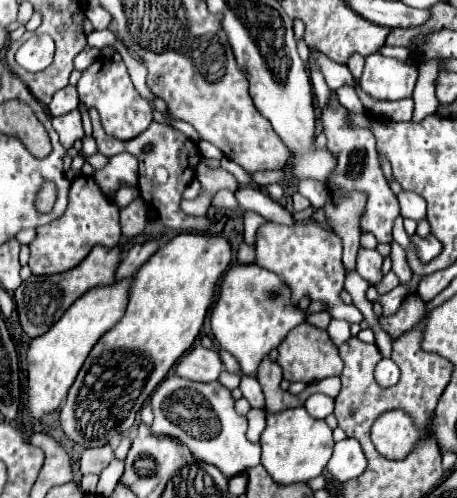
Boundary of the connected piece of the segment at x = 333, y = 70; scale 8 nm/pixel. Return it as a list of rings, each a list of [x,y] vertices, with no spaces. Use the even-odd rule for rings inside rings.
[[[310,52],[308,64],[316,64],[320,68],[320,72],[322,72],[322,76],[324,76],[324,80],[326,80],[326,84],[328,84],[328,88],[332,92],[338,90],[344,84],[354,86],[354,78],[352,78],[348,66],[340,66],[340,64],[332,62],[332,60],[326,60],[320,52]]]

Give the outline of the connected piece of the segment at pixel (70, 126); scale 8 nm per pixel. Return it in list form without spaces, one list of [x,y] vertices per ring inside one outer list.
[[[72,110],[72,112],[64,114],[64,116],[52,118],[52,126],[54,126],[54,130],[58,132],[60,144],[62,144],[66,150],[70,150],[76,140],[82,140],[82,138],[84,138],[80,110]]]

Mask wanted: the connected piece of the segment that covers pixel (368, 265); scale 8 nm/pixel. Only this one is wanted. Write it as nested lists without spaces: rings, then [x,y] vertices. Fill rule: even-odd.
[[[360,248],[356,260],[356,272],[370,282],[370,286],[378,286],[384,278],[382,274],[382,256],[378,250],[364,250]]]

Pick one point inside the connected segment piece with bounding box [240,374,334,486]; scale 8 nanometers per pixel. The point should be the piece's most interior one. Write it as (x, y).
(295, 447)

